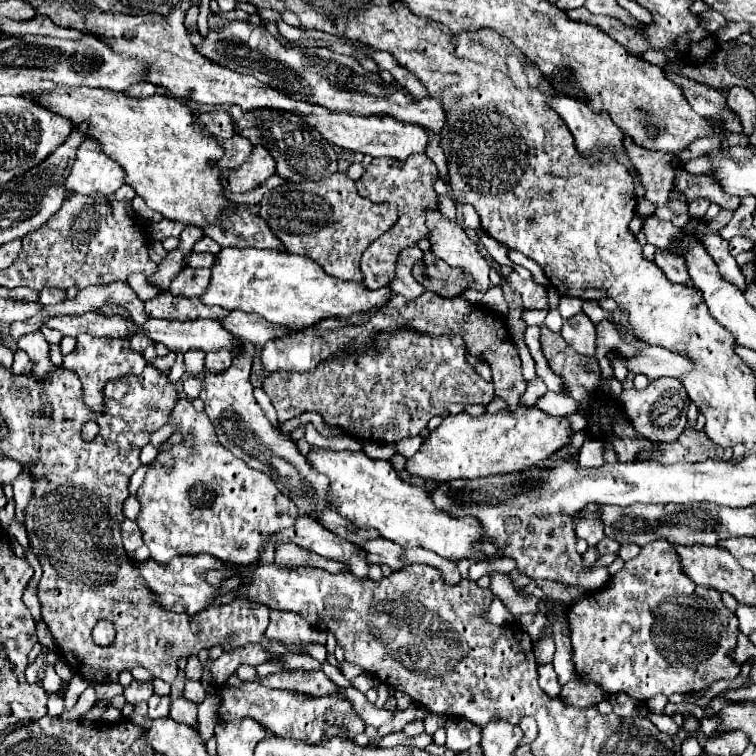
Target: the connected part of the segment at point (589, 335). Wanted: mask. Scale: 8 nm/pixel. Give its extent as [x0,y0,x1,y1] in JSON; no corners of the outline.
[562,313,596,357]

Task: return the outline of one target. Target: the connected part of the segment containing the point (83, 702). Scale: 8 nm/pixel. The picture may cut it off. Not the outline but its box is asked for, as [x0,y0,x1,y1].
[60,685,97,719]

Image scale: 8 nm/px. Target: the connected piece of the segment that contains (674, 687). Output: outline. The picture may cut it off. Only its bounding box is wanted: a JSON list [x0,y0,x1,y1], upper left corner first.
[566,539,740,703]

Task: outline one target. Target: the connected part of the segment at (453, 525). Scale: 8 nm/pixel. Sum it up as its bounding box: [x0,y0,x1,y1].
[306,447,494,561]

